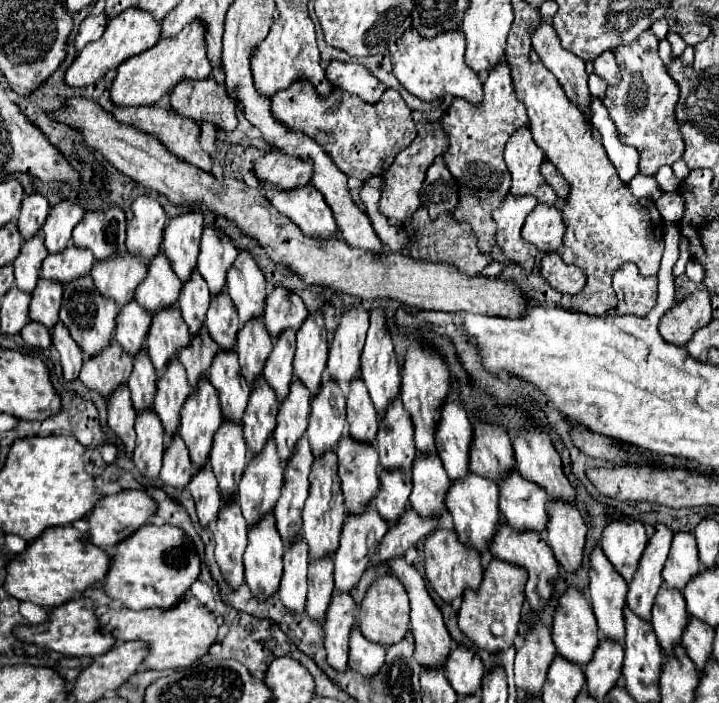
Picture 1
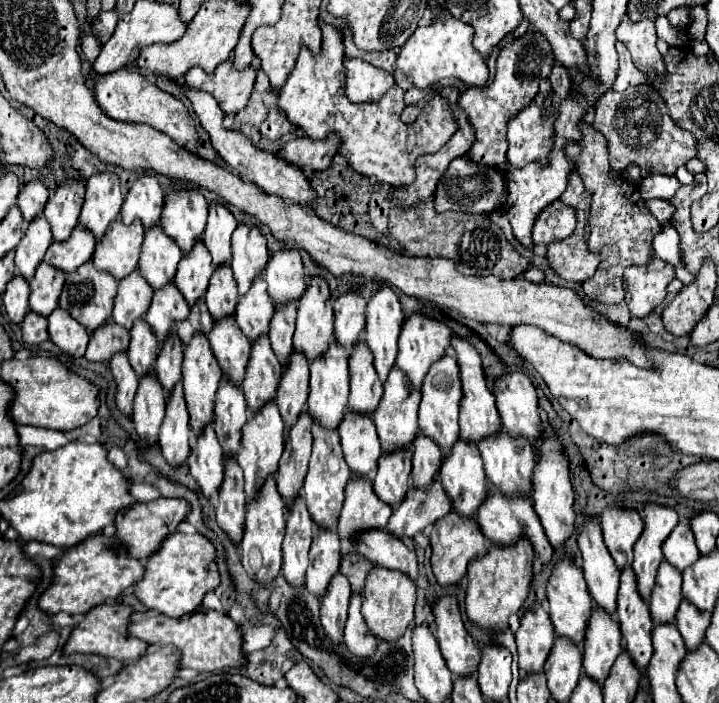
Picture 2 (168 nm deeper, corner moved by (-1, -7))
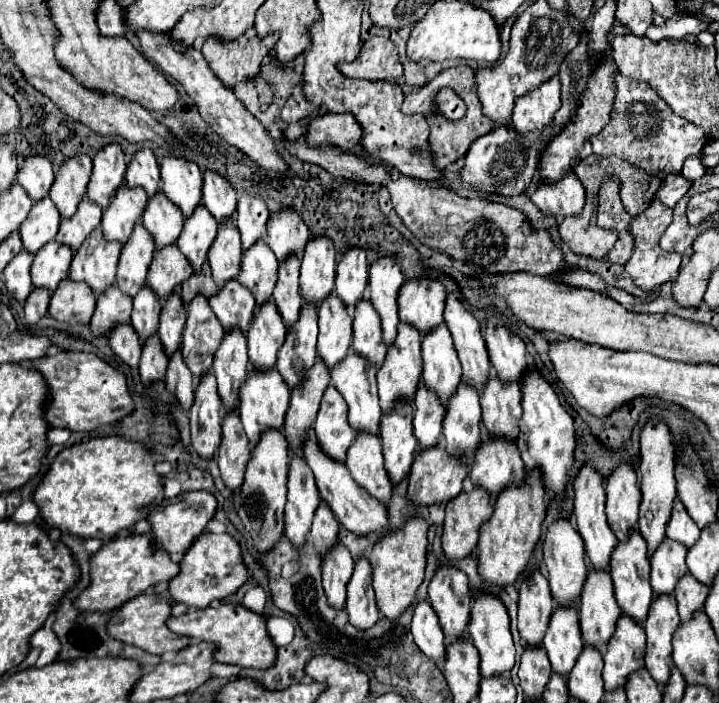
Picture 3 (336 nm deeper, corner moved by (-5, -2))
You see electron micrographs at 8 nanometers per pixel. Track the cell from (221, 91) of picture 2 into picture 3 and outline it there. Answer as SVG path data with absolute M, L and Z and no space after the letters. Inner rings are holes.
M246 33L238 39L206 39L202 53L210 63L210 69L218 75L218 79L230 87L238 81L258 75L262 59L278 41L278 33L270 33L266 37L248 37Z

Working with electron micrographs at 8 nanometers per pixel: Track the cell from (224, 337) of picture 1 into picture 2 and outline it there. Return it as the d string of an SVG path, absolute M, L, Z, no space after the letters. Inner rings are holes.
M222 266L214 270L214 276L210 278L210 288L204 300L214 322L234 316L236 304L240 298L238 298L238 290L230 272L230 266Z

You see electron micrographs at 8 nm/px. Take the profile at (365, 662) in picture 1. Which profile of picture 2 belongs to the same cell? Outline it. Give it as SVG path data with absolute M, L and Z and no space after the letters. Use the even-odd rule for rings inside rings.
M352 594L350 600L350 614L348 614L348 622L344 628L344 644L348 646L348 650L360 658L370 658L376 652L378 640L374 636L370 636L366 622L360 614L360 596Z

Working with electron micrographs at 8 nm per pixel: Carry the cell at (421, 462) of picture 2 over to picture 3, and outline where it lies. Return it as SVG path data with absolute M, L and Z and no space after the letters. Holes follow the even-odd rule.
M420 379L418 391L414 395L414 433L424 449L440 443L444 411L446 407L440 403L438 395L430 391Z

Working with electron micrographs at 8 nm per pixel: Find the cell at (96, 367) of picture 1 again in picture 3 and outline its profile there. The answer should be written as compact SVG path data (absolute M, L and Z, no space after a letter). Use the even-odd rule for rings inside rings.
M110 285L96 301L92 315L92 329L96 335L108 335L110 329L118 323L130 323L132 297L122 293L118 285Z

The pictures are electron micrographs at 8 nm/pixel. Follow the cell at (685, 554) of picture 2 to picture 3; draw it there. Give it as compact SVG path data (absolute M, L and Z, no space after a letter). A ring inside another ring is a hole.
M676 499L674 507L672 507L670 521L666 525L666 537L674 539L674 541L680 541L686 547L692 547L698 541L698 535L700 535L700 527L688 515L684 503L680 503L680 499Z

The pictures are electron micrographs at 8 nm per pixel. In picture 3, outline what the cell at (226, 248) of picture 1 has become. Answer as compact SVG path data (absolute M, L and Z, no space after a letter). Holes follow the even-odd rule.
M204 171L204 187L202 187L202 203L208 211L220 221L224 217L232 217L236 211L236 191L232 183L216 171Z

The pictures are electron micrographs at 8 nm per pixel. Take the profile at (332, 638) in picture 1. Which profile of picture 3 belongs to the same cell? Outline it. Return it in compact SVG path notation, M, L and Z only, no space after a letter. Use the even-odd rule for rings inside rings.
M336 543L322 559L322 585L328 603L336 609L342 609L346 605L346 585L350 581L352 567L354 559L342 543Z

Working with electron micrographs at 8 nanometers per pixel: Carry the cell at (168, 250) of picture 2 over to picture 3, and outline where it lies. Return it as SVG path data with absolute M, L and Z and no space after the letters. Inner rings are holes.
M158 191L148 199L142 213L142 223L154 235L156 249L162 249L176 243L184 225L184 215L162 191Z

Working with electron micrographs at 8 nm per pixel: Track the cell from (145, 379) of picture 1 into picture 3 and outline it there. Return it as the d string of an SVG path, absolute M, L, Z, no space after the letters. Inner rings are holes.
M148 285L142 287L134 297L134 309L132 309L132 327L136 329L140 341L148 339L158 331L160 309L162 309L162 299L154 295Z

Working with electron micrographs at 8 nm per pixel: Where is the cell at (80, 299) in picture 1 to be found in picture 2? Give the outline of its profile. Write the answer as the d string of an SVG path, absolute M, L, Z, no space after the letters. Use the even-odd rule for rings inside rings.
M82 264L82 268L66 276L66 284L60 296L60 308L66 310L74 320L78 320L88 334L94 334L94 330L110 322L116 292L118 292L118 282L112 276L98 272L92 264Z

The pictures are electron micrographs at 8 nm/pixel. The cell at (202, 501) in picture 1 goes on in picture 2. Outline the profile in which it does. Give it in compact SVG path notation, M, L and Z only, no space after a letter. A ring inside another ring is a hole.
M206 428L202 438L196 440L190 454L190 474L200 486L200 492L204 498L212 500L224 480L224 460L222 460L222 448L214 436L214 428Z

